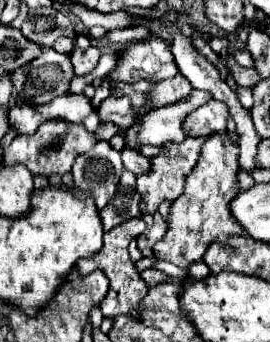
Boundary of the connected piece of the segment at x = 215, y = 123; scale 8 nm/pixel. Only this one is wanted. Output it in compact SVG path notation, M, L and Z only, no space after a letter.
M207 101L187 117L187 133L189 135L209 135L209 133L225 133L227 131L229 109L223 101Z

